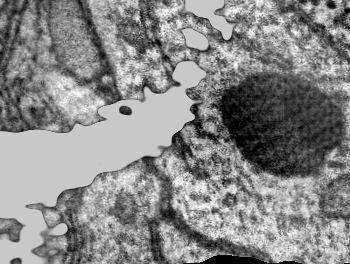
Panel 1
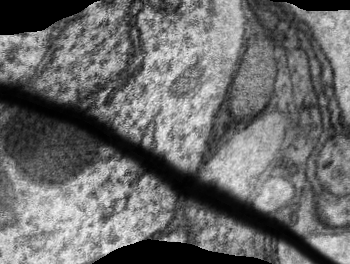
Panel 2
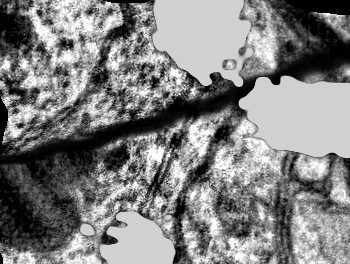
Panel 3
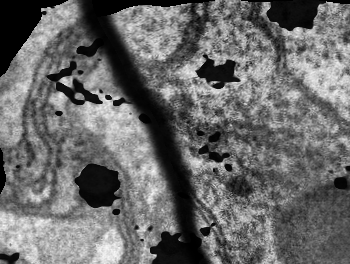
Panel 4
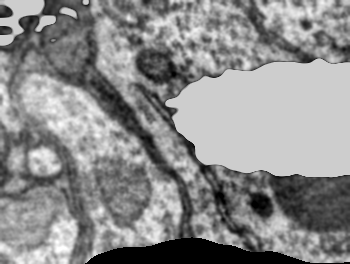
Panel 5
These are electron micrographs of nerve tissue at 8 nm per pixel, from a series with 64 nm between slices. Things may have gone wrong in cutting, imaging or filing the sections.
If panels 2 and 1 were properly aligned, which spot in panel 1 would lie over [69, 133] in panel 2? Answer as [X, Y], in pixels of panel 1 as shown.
[272, 125]

